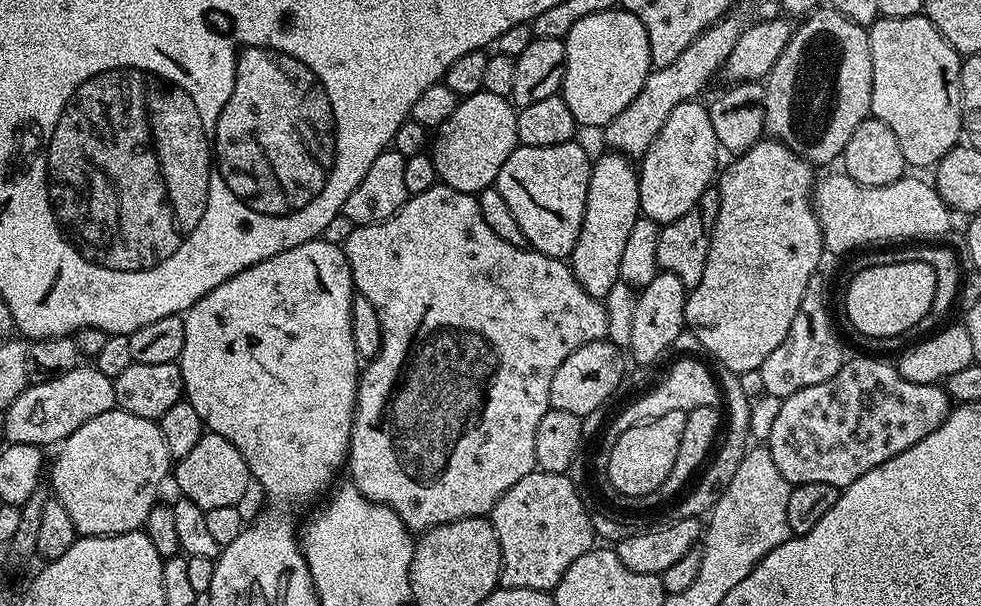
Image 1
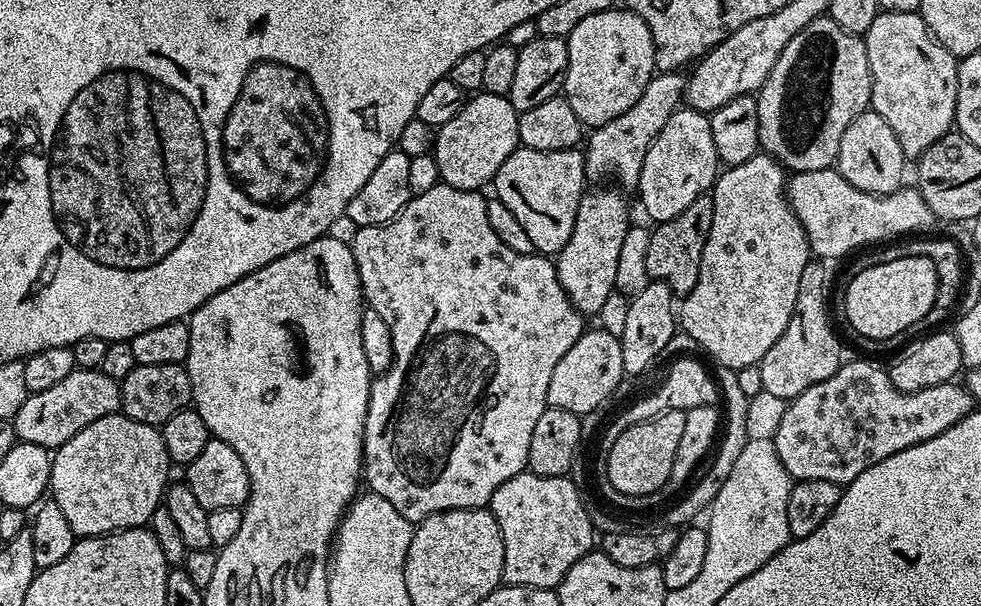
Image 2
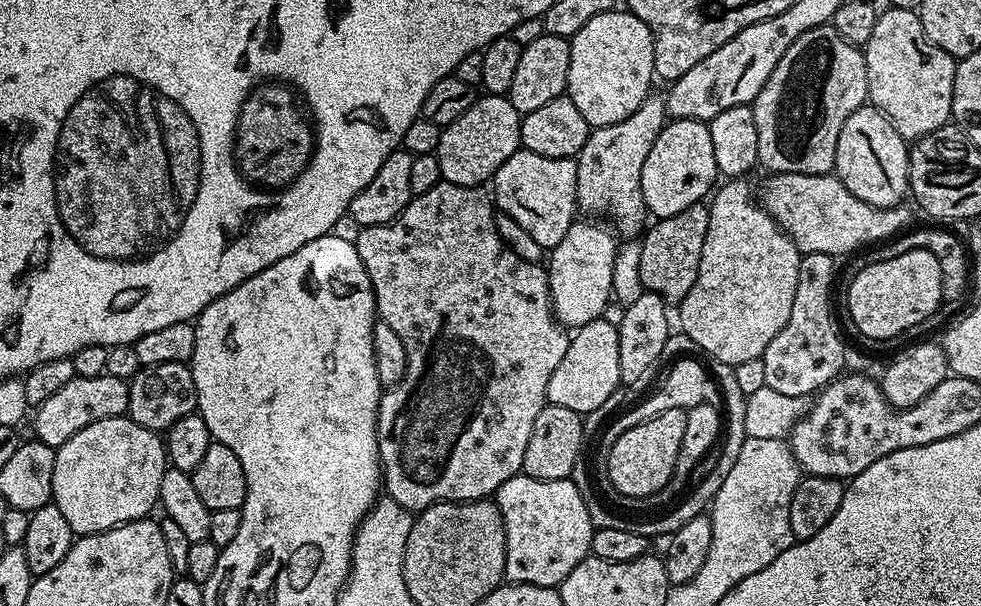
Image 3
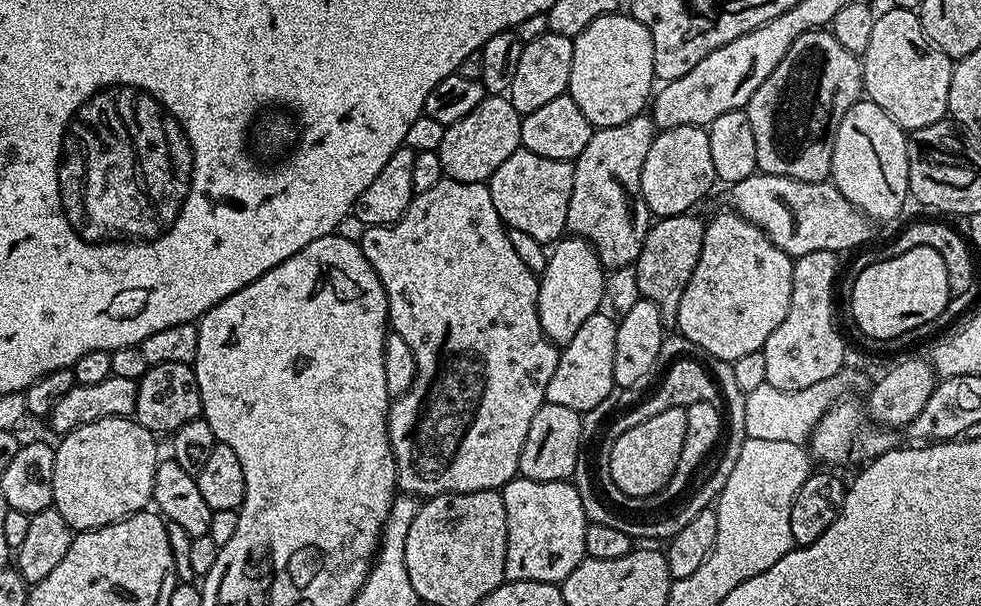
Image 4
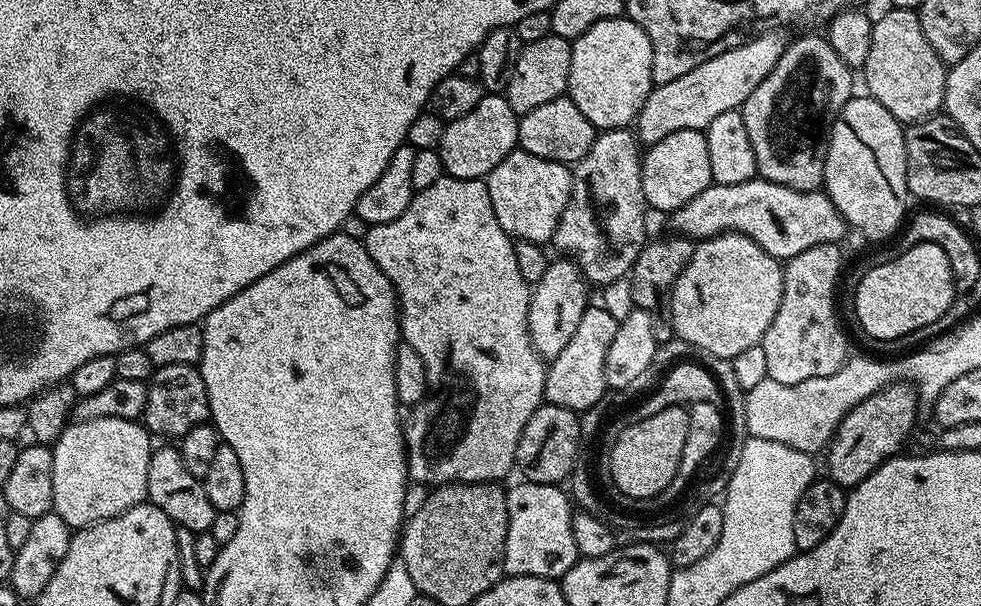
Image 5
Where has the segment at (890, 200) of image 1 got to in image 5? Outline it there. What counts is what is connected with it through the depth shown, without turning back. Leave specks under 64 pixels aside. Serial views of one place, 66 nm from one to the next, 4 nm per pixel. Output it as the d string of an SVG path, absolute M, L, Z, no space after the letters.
M747 180L746 182L734 182L733 184L718 184L713 182L698 198L690 198L686 206L682 206L676 212L671 213L673 233L688 237L693 242L708 240L711 236L720 236L724 232L737 232L762 246L766 254L770 254L775 260L786 262L802 250L810 250L810 246L822 246L843 241L846 225L842 214L830 202L828 193L823 190L803 192L802 190L790 190L781 184L775 184L769 180Z

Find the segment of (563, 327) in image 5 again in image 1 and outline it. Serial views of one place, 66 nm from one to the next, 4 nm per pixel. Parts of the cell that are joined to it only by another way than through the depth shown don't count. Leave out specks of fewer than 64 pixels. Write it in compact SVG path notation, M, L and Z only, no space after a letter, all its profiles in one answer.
M604 150L592 161L590 186L586 190L586 210L582 214L582 230L578 230L578 242L570 257L574 278L598 301L603 301L610 288L620 280L622 250L634 222L641 219L640 177L638 168L623 152Z

